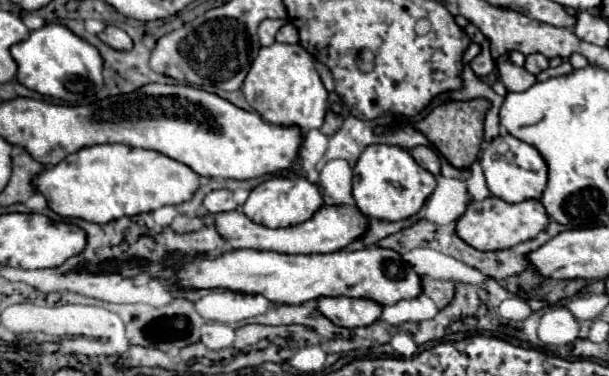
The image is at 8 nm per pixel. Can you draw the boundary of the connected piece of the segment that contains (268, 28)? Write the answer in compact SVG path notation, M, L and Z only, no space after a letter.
M282 18L282 20L264 20L264 22L258 26L260 44L262 44L262 46L272 46L276 32L278 32L284 24L288 24L288 22L290 22L288 18Z

